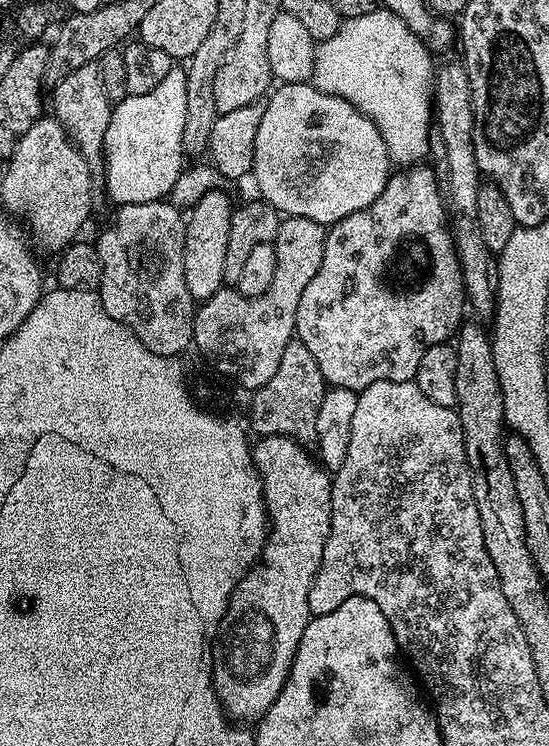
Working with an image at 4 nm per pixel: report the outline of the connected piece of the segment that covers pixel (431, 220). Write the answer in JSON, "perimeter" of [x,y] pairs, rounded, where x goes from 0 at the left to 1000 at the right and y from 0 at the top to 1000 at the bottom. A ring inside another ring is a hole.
{"perimeter":[[[785,224],[750,225],[745,231],[709,235],[699,253],[670,279],[638,287],[596,307],[587,335],[587,357],[579,357],[579,367],[565,373],[557,390],[550,394],[550,405],[543,405],[539,422],[537,454],[548,456],[572,475],[572,485],[579,485],[579,496],[587,496],[592,516],[608,520],[636,520],[639,525],[658,527],[681,512],[732,512],[750,509],[761,496],[761,485],[769,485],[769,475],[783,469],[783,464],[807,461],[825,454],[842,425],[847,394],[845,378],[838,371],[838,353],[823,328],[820,300],[812,294],[812,282],[805,269],[805,252],[794,248],[796,232]]]}

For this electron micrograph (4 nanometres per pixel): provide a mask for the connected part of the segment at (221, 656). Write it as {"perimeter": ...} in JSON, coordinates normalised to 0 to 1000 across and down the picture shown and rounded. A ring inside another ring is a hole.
{"perimeter":[[[519,584],[468,588],[457,602],[488,689],[488,721],[472,751],[430,782],[404,846],[383,874],[393,934],[430,968],[481,964],[525,912],[565,830],[565,786],[601,716],[605,638],[561,613],[561,605],[556,597]]]}

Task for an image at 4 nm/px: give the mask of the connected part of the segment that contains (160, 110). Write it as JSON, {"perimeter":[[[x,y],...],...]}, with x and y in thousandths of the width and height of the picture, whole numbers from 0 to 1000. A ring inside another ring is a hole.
{"perimeter":[[[317,94],[273,121],[273,126],[233,129],[217,135],[204,146],[200,169],[193,174],[189,186],[189,247],[197,251],[197,263],[206,268],[206,275],[257,273],[299,268],[326,239],[339,220],[335,197],[332,196],[332,169],[337,168],[339,110],[335,97]]]}

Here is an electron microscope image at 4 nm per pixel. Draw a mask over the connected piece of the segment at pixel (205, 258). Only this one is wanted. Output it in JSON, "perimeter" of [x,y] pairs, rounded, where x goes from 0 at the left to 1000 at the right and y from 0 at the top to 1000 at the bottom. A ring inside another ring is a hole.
{"perimeter":[[[388,255],[368,260],[361,271],[350,275],[335,296],[335,328],[332,330],[332,367],[339,373],[339,389],[346,389],[352,403],[370,405],[383,401],[393,390],[410,385],[412,377],[404,367],[404,351],[412,346],[412,324],[419,322],[419,292],[426,283],[426,272],[413,260]]]}

